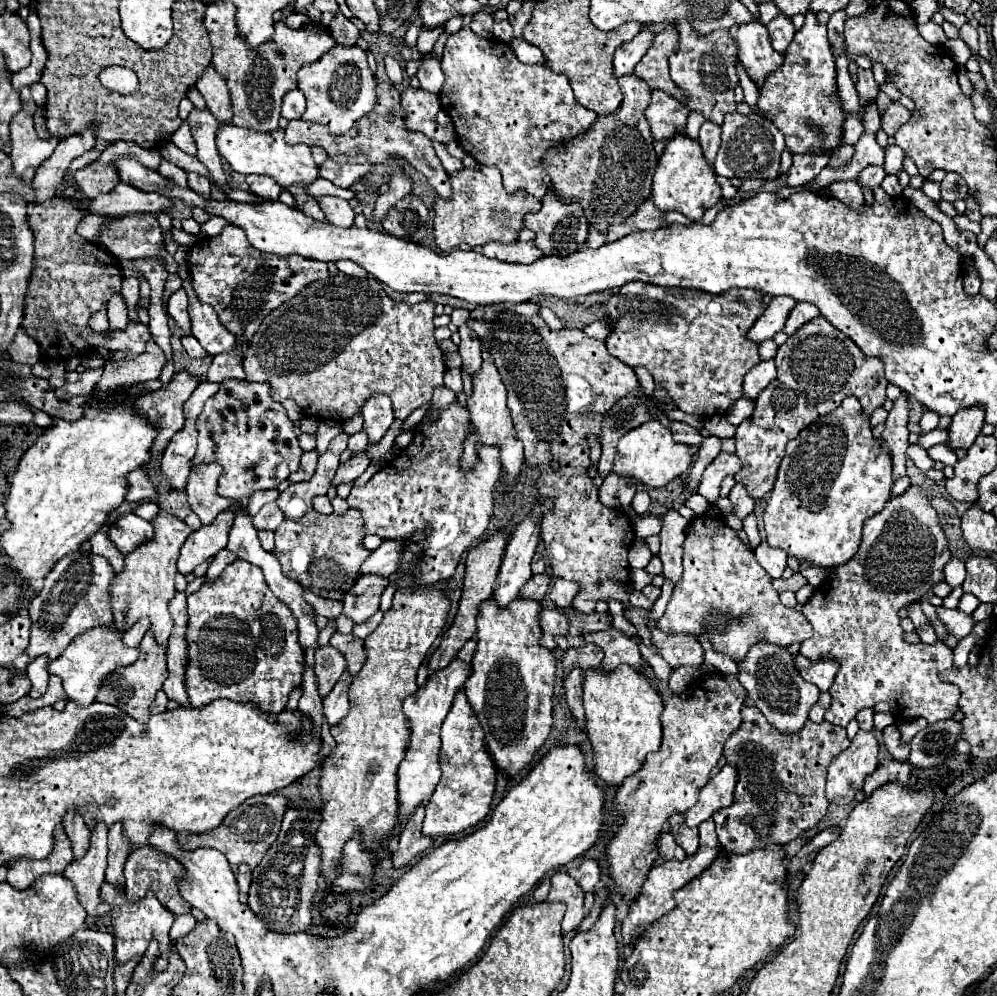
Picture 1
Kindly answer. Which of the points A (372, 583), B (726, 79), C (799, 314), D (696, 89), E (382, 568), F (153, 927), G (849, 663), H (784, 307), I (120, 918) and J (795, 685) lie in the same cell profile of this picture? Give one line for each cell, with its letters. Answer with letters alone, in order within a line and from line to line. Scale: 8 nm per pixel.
A
B D
C
E
F I
G
H
J

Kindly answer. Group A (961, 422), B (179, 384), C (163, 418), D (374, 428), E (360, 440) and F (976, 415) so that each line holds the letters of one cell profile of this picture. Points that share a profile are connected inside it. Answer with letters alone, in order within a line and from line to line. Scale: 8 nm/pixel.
A F
B C
D
E

